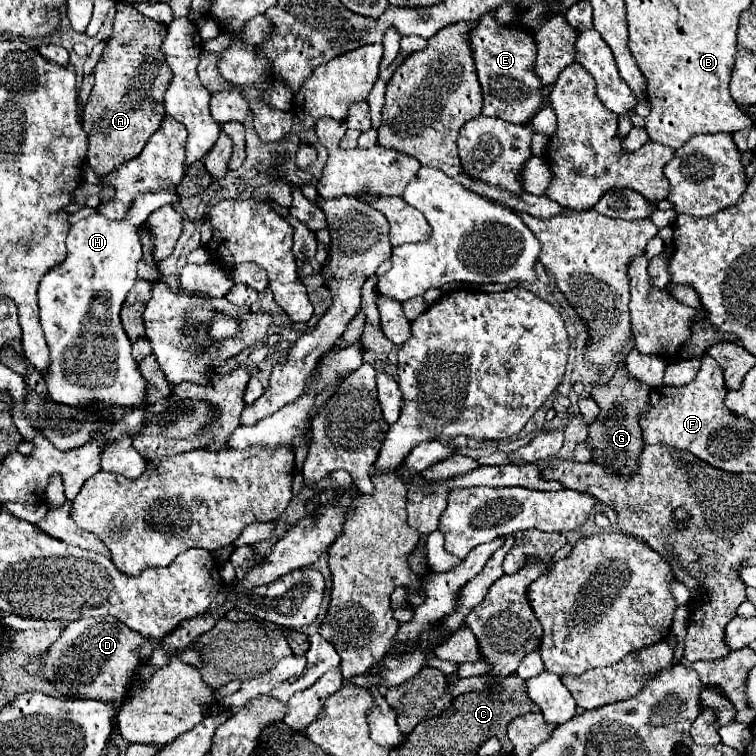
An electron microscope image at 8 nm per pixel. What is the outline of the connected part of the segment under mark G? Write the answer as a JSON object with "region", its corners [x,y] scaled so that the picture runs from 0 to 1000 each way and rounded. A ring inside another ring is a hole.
{"region":[[[823,483],[817,485],[804,509],[791,507],[783,512],[783,528],[794,538],[794,549],[780,562],[780,573],[775,581],[778,589],[783,591],[786,610],[802,618],[810,628],[836,631],[847,618],[847,599],[852,597],[847,546],[852,546],[852,541],[860,538],[860,512],[854,507],[836,501],[828,485]]]}

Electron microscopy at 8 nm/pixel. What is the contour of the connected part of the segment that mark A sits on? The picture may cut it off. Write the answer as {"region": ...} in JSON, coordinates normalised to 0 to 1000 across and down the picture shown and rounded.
{"region":[[[156,7],[148,46],[124,91],[127,110],[108,147],[108,168],[119,184],[114,210],[132,237],[183,208],[220,152],[217,123],[230,99],[212,65],[217,49],[217,30],[190,22],[177,9]]]}

